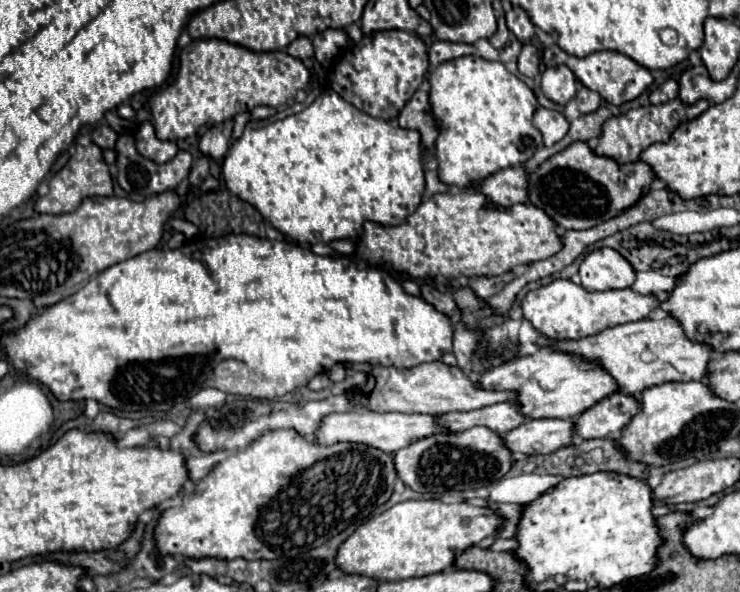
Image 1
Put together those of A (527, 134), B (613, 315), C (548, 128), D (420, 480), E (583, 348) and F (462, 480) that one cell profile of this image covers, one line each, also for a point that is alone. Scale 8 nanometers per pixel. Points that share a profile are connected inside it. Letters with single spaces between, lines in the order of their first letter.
A
B
C
D F
E

